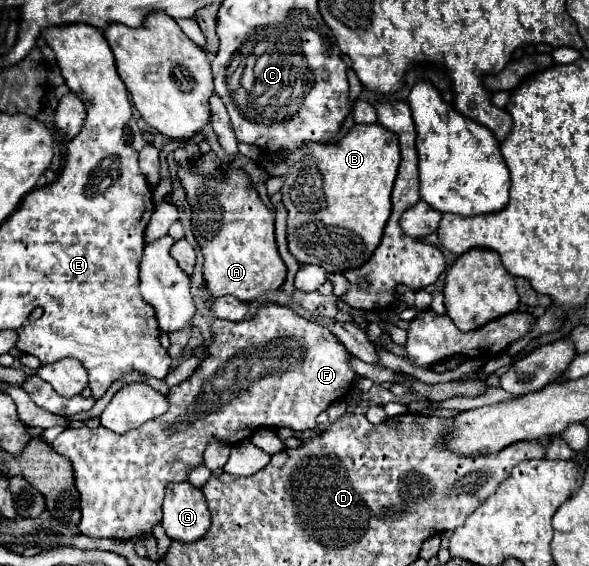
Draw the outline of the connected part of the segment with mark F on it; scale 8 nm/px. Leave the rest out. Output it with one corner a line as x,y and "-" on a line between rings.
266,301
258,307
256,315
250,319
242,319
242,321
220,321
214,319
210,325
210,333
212,333
212,343
206,347
204,357
198,365
198,369
182,383
178,383
176,387
170,387
166,399
168,399
168,411
148,423
144,423
144,427
138,427
130,433
124,435
116,435
114,431
108,431
106,427
66,427
54,441
52,441
52,449
64,457
68,457
72,461
74,467
74,475
76,475
76,487
80,491
80,511
82,511
82,521
80,521
80,531
88,537
118,537
118,539
134,539
138,537
142,531
150,531
158,521
162,521
162,499
164,499
164,487
166,483
172,481
186,481
186,471
200,465
202,463
202,453
204,449
212,443
212,441
220,441
220,443
228,443
234,445
242,439
248,439
254,431
262,429
262,427
270,427
270,429
280,429
280,427
290,427
294,431
310,431
316,427
316,417
326,411
326,407
330,403
334,403
334,399
342,399
342,391
348,393
350,387
354,385
358,373
352,369
350,365
350,355
348,349
322,325
300,317
298,313
294,313
290,307
274,303
274,301

